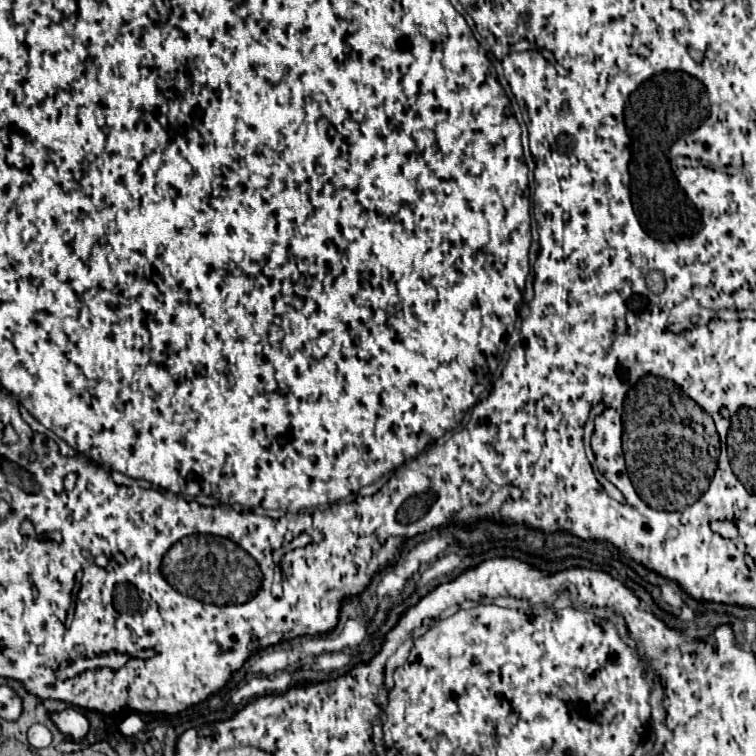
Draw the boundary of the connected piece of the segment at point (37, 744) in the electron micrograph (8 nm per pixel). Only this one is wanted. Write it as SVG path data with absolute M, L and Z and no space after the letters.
M34 724L27 732L27 739L31 747L42 749L52 743L52 733L46 725Z

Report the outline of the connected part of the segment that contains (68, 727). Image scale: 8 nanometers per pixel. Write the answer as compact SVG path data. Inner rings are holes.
M64 709L64 711L60 711L56 717L54 717L54 723L58 725L58 729L62 731L62 733L66 733L68 737L72 737L74 741L80 741L86 733L88 733L88 719L80 713L80 711L76 711L76 709Z

